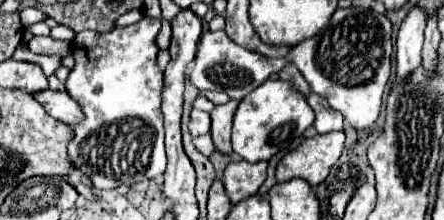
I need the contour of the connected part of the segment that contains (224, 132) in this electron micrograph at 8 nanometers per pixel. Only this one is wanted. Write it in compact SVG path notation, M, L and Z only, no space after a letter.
M230 100L228 104L216 106L212 116L212 140L214 140L214 148L220 154L234 154L232 152L232 144L230 144L230 130L232 130L232 116L236 112L238 100Z

